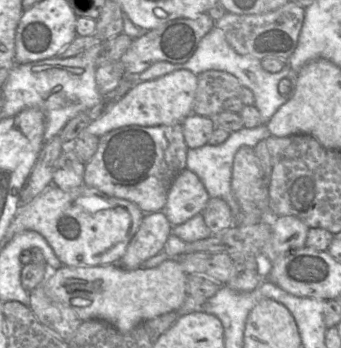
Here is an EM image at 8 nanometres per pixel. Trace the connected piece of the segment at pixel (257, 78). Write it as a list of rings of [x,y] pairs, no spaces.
[[[214,27],[209,33],[207,33],[200,41],[197,49],[193,55],[185,63],[170,63],[167,61],[158,61],[138,75],[138,81],[148,81],[159,78],[175,70],[186,69],[190,70],[196,75],[207,70],[220,70],[233,74],[244,87],[249,88],[254,95],[254,106],[259,110],[263,124],[271,119],[275,112],[286,103],[294,95],[295,83],[292,82],[292,89],[286,95],[281,95],[278,91],[278,84],[281,79],[288,77],[291,72],[291,66],[288,63],[284,68],[275,73],[266,71],[262,65],[261,60],[249,56],[239,54],[234,50],[226,40],[224,32]]]

